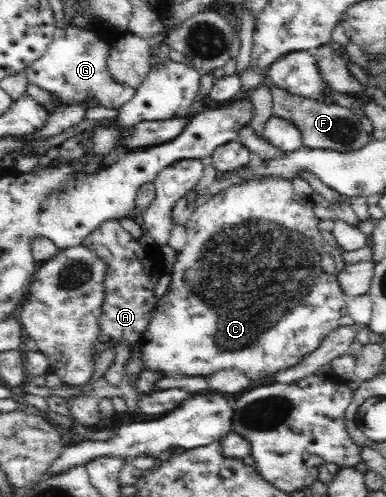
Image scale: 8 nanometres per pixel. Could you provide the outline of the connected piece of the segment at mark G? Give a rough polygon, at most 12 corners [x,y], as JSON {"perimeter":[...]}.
{"perimeter":[[58,30],[24,68],[60,104],[118,109],[135,88],[109,72],[93,30]]}

